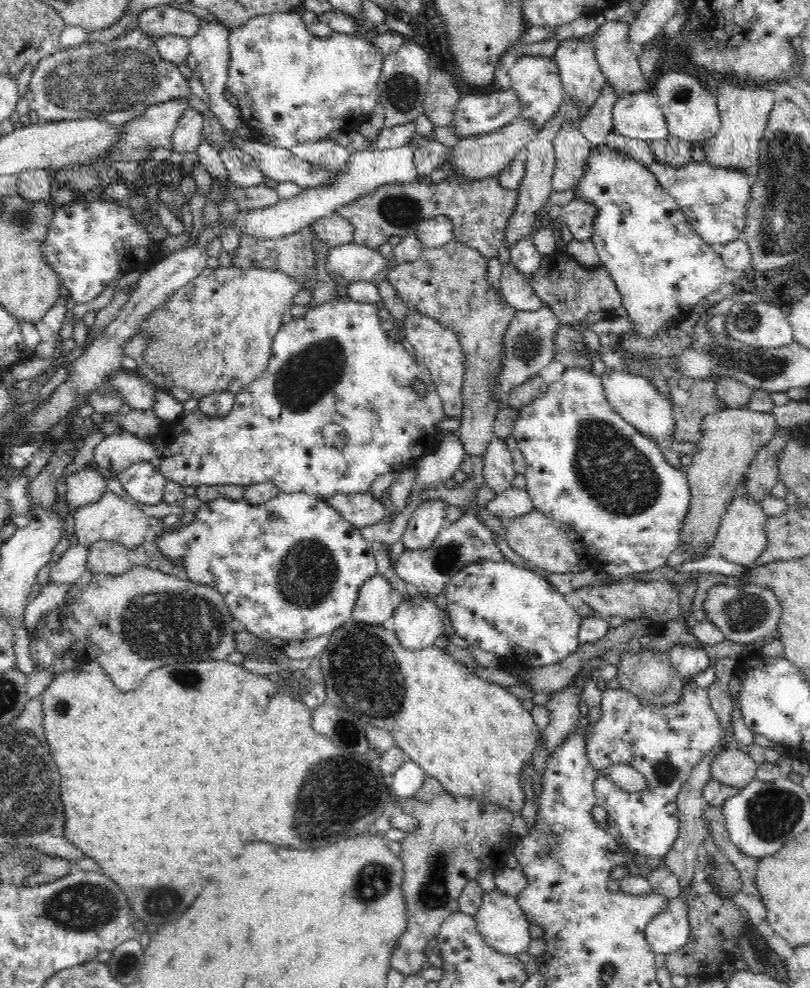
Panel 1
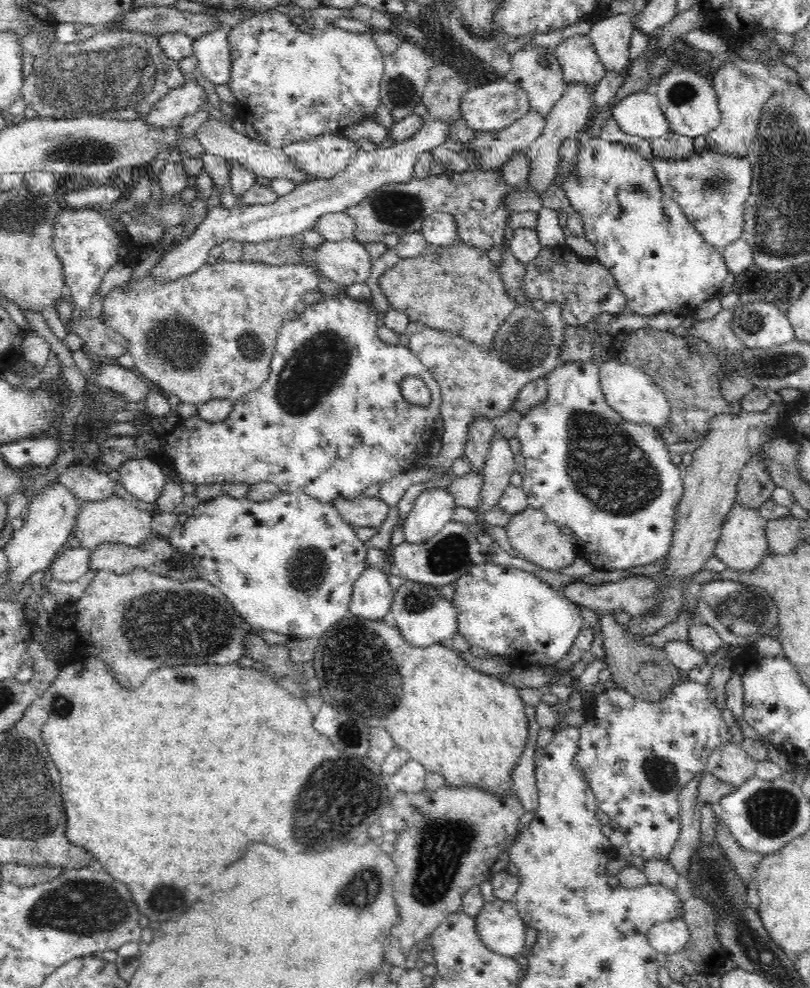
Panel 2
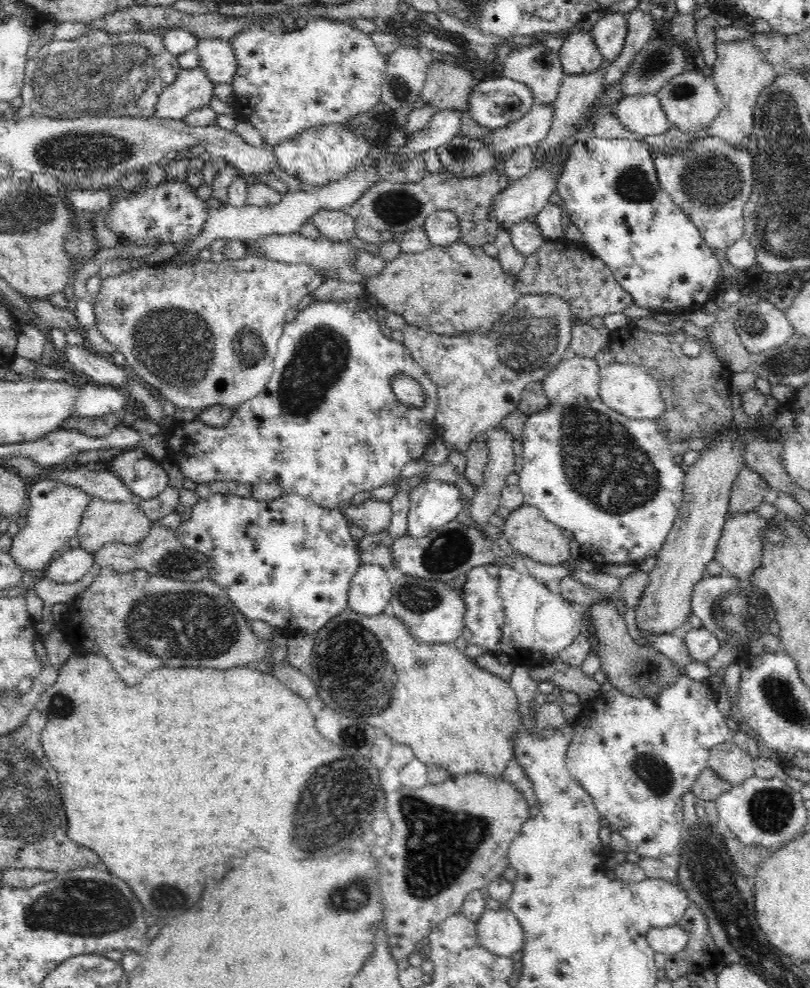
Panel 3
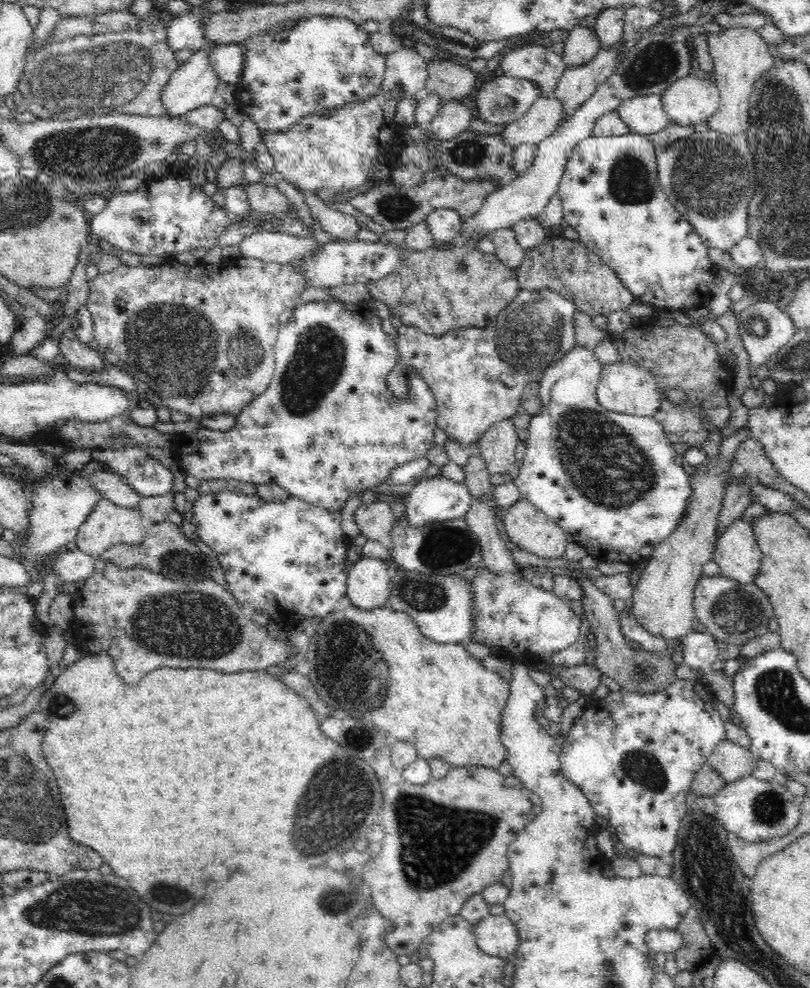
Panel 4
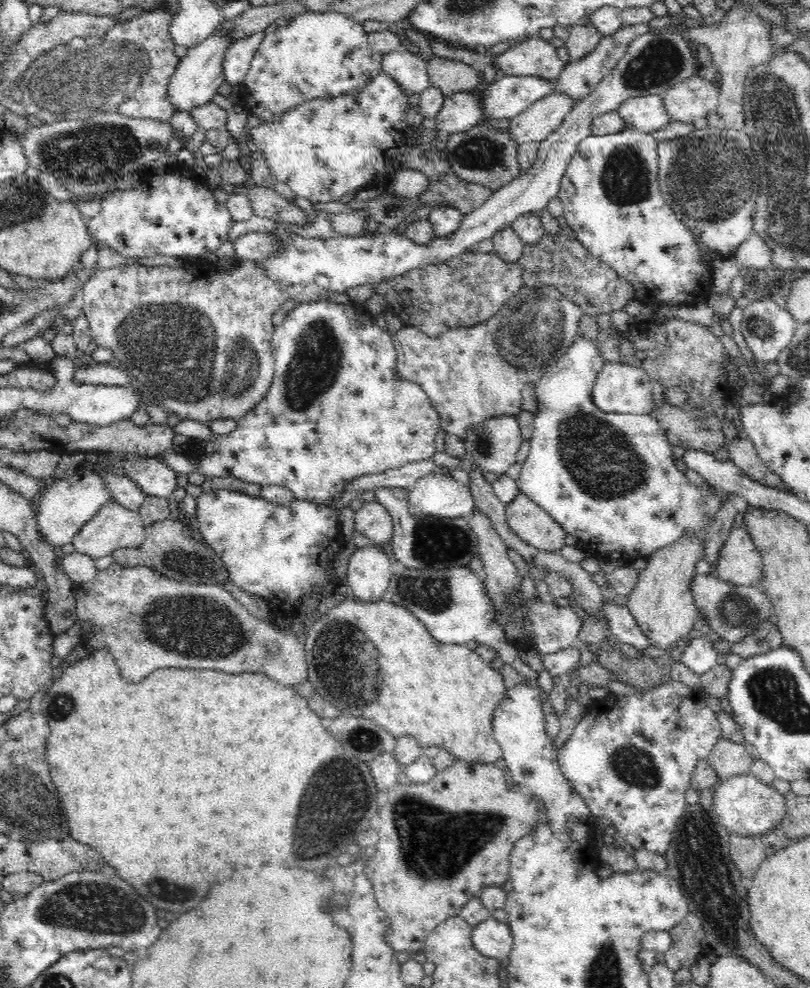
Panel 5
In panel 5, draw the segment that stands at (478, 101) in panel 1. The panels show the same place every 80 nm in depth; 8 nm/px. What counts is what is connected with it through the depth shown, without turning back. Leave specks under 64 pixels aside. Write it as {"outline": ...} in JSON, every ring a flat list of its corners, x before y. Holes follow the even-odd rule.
{"outline":[[508,76,480,88,484,116,512,120,534,101,555,91,555,82,540,76]]}

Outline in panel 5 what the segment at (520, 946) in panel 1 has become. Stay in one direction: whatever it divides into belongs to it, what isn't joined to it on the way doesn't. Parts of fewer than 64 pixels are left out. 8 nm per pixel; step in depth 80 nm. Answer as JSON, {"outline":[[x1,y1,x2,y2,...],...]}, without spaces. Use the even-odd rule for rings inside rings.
{"outline":[[492,916,474,926,471,939,474,948,488,958,501,959,512,950,513,934,509,925]]}

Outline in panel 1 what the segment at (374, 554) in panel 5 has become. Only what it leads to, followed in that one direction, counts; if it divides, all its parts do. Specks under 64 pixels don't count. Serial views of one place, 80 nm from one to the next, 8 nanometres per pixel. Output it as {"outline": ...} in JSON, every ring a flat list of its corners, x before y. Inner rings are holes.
{"outline":[[384,576,368,577,360,585,352,618,361,623,382,625,395,611,392,604,393,588]]}

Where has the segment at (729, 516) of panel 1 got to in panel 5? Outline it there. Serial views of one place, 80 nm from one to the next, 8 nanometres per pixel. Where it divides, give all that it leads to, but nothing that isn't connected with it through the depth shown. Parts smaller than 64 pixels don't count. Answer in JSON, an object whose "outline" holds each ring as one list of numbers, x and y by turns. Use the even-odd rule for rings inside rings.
{"outline":[[734,525,730,530,720,548,714,575,736,586,760,586,763,560,745,525]]}

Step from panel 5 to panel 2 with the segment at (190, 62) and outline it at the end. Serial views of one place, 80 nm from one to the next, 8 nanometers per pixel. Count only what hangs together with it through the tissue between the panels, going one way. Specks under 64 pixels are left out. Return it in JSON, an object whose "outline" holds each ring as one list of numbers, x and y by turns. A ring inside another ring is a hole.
{"outline":[[187,76,182,86,172,89,152,107,144,121,160,129,160,132,166,127,180,125,186,115,202,109,206,102,204,86,198,84,195,77]]}

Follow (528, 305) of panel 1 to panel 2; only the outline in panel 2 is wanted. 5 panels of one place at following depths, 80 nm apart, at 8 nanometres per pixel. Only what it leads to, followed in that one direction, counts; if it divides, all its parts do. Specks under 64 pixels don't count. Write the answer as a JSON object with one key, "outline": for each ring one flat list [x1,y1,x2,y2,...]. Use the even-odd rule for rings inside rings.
{"outline":[[447,170,440,175,429,174,421,179,412,178,405,183,385,184,367,194,359,203,347,208,345,213,355,221,355,240,362,245,383,242,386,234,402,237,410,232,419,232,428,216,434,213,448,213,454,216,457,222,457,235,462,243,486,252,495,246,502,248,499,272,507,292,516,300,516,304,538,306,536,301,528,299,522,291,525,266,514,257,508,246,503,245,506,244,503,239,510,217,505,196,515,190,516,187,511,187,504,181,504,175,500,170]]}

